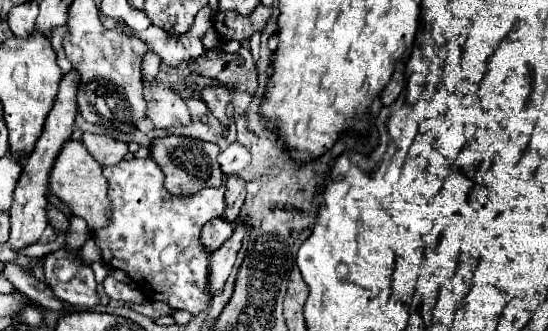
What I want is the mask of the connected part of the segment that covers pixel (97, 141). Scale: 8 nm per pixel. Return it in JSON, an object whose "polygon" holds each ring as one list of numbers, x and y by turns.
{"polygon":[[84,133,82,143,88,147,90,155,92,155,102,167,118,165,118,163,124,159,124,155,128,153,128,145,126,145,124,141,116,141,116,139,104,137,104,135]]}

